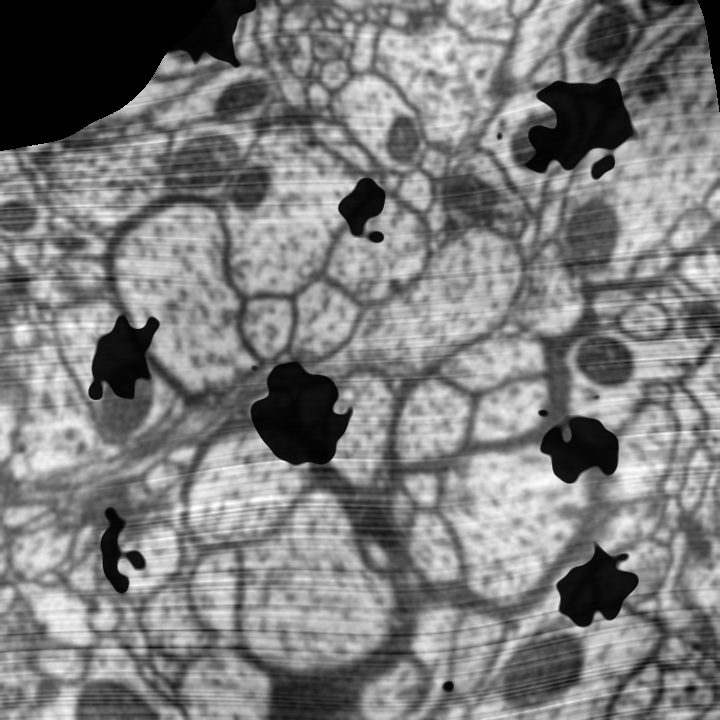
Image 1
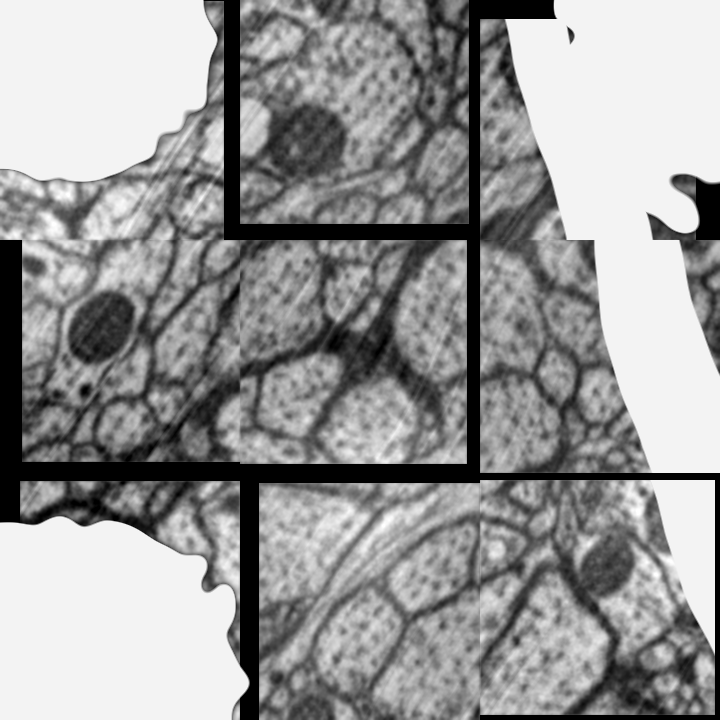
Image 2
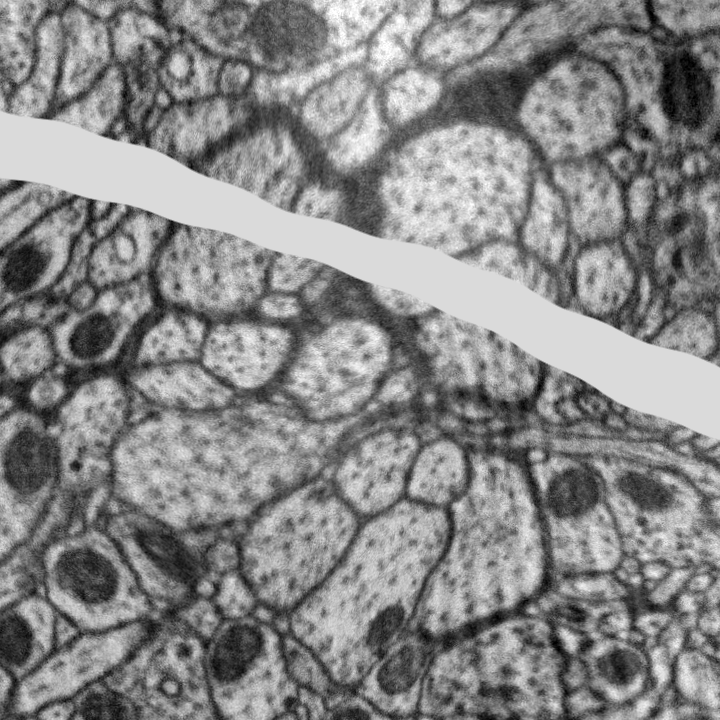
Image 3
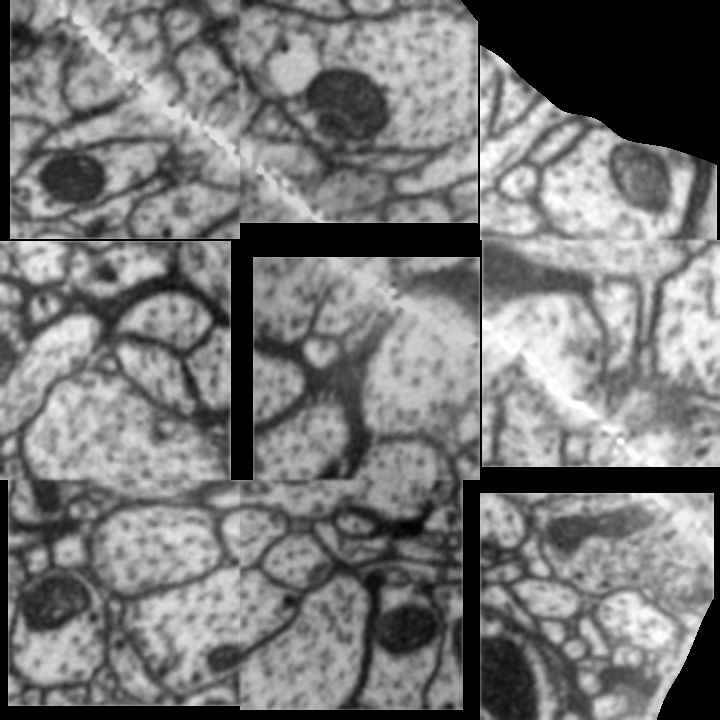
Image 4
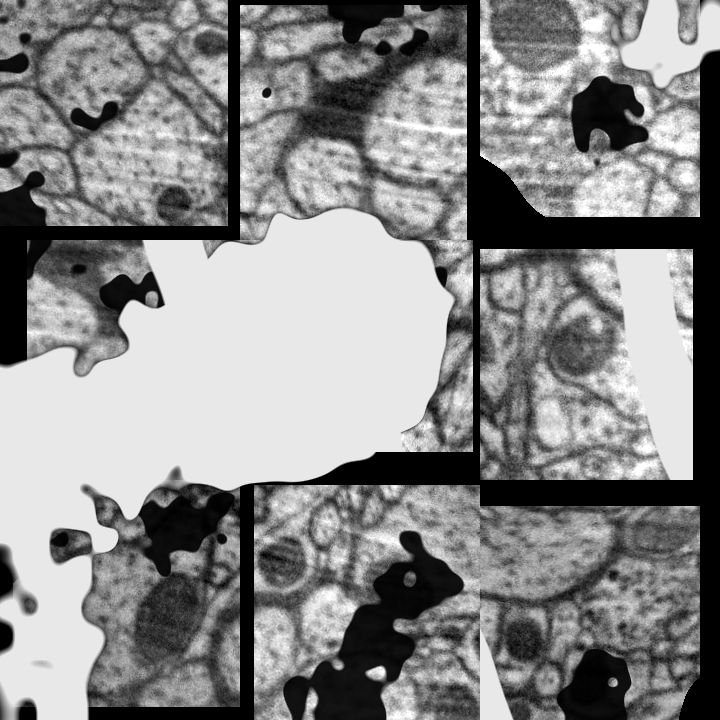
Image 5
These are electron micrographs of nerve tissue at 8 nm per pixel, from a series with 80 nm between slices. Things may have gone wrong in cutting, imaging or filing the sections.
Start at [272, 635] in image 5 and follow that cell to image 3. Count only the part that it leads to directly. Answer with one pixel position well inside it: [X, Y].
[188, 386]

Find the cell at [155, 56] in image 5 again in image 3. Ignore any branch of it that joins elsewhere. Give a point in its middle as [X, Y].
[235, 599]

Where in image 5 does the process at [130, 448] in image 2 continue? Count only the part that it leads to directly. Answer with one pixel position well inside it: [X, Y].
[324, 527]

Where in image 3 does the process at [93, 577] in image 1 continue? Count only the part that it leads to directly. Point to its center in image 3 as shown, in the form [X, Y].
[653, 321]

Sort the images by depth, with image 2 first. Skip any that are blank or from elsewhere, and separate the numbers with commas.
2, 4, 3, 1, 5

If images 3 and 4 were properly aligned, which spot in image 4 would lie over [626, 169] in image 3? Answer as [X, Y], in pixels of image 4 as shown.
[578, 441]

